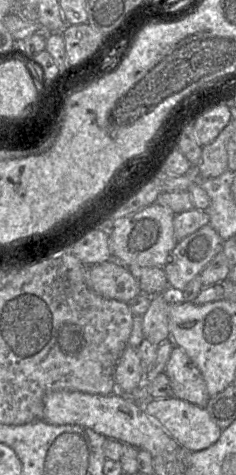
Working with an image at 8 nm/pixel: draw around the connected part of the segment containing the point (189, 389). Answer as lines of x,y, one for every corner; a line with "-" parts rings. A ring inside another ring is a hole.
174,347
164,373
168,376
173,397
205,408
210,396
205,380
188,355

